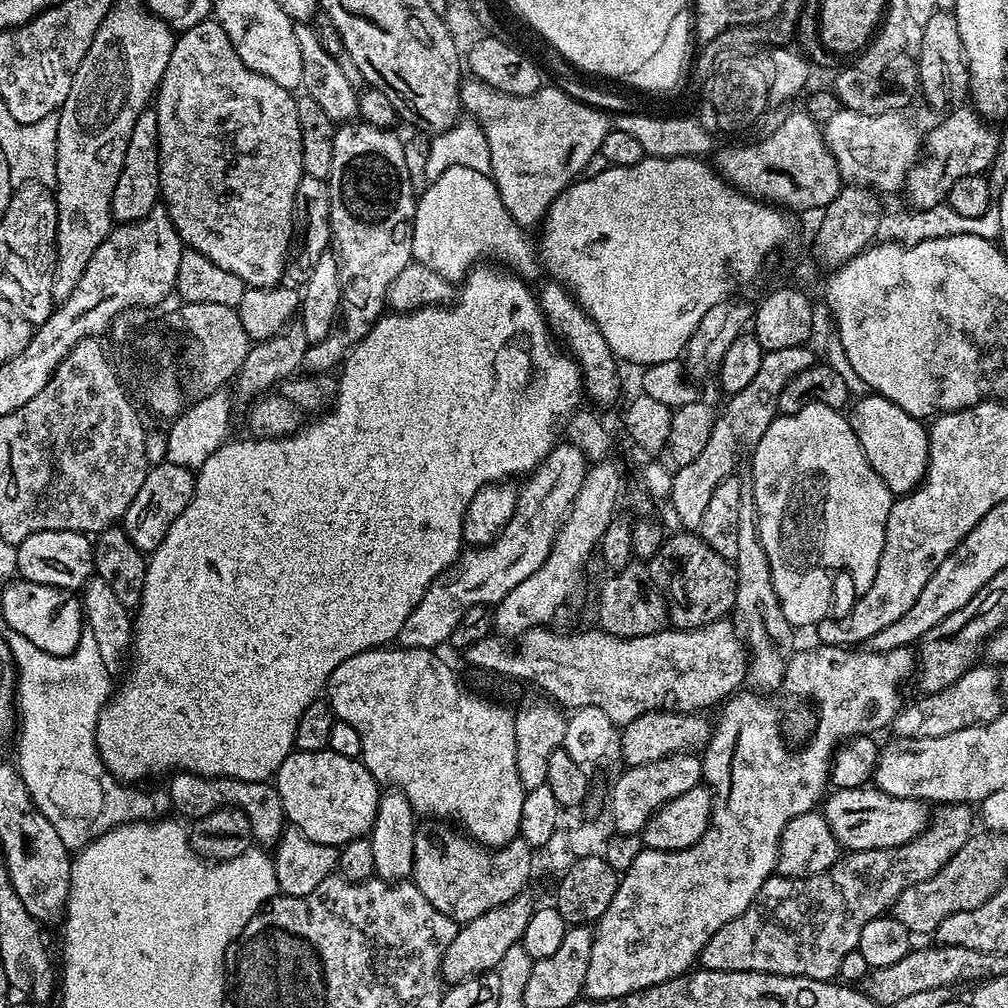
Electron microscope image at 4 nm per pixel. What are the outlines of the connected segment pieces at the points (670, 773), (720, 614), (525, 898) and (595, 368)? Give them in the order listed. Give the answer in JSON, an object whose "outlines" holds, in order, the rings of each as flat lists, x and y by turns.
{"outlines":[[[676,752,672,756,658,758,658,762,625,767,623,771,612,784,610,811,614,816,614,826,620,834,640,834,646,822,663,804,678,798,678,794,686,794,686,790,694,790,694,786,701,783,702,760,691,752]],[[692,530,677,531,677,536,667,537,663,545,663,555,680,556,680,573,672,588,672,600,668,604,671,623,677,629,701,628,715,620,723,620,736,607,738,578,736,566,718,550,712,550,702,537]],[[526,892,520,893,510,902,488,910,478,918,468,920,457,929,456,936,447,947,441,964,441,977,446,978,449,985,499,967,503,955,510,950,510,946,523,939,526,925,535,912,536,904,528,895,529,893]],[[549,280,538,290,540,308,548,319,548,327,562,341,576,365,580,367,580,377,584,379,584,392,596,404,612,404,620,396,620,368,618,358,610,350,608,340,602,338,602,330,590,318,590,314,578,304,569,289,557,280]]]}

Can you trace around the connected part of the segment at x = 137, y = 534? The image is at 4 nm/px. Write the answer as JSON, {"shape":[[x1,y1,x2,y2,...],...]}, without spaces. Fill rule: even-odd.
{"shape":[[169,462,149,467,146,482,142,482,142,490,130,502,122,521,122,527,128,533,130,542,138,546,138,550,145,554,155,552,156,547,166,538,170,526,186,510,196,491,195,475,187,467,174,465]]}

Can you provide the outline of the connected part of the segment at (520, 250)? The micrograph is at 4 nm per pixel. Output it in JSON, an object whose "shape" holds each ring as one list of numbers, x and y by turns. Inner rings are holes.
{"shape":[[450,166,419,193,412,258,451,282,463,281,481,262,499,262,529,278,536,272,536,248,528,236,506,210,489,173,470,170,470,166]]}

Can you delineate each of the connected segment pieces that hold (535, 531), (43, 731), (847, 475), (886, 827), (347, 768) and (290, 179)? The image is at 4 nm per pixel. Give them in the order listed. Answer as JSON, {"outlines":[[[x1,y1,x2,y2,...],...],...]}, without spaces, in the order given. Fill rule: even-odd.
{"outlines":[[[567,442,557,443,544,463,523,481,524,489,519,489,516,509,503,532,491,544,465,551,447,575,431,584,420,605,404,623,399,643,405,648,439,649,439,644,448,641,466,610,479,604,495,606,514,586,526,582,526,578,546,562,560,525,582,490,589,467,590,461,582,450]],[[84,630,77,648,68,656,48,654,13,631,7,633,6,639,18,677,18,767,22,782,26,782,26,790,34,798,34,806,46,814,64,845,79,850,111,828,167,817,167,799,155,800,140,786,116,779,100,757,96,727,100,711,114,691,114,680,102,662,94,634]],[[825,404,802,406,802,410,798,410,798,414,777,415,776,419,770,422,766,434,762,434,762,438,751,449,750,455,752,455,750,479,756,503,756,525,762,542,762,550,766,550,766,558,770,562,770,578,774,582,774,594,778,594,782,614,786,614,786,622,791,624,793,629,800,630,800,628,808,627,811,629,829,615,828,607,832,604,832,587,836,584,836,572,849,572,857,593,870,590,870,582,874,582,874,574,878,570,878,562,882,558,882,546,886,538,886,518,890,518,890,506,894,494,886,486,886,482,882,482,882,478,878,478,874,466,870,466,870,462,862,450,862,442,858,442,858,434,854,434,851,419,841,409,831,408]],[[875,786,838,788,827,793,822,811,841,849,861,852,897,848,919,836,930,823,930,812,919,800,894,798]],[[294,750,284,759,277,770,274,783,278,794,282,798,284,815,291,827,319,844,343,846,351,840,367,837,374,826,374,818,378,810,378,802,382,795,382,788,372,777,370,770,366,770,363,760,346,758,342,754,334,754,327,750,323,752,302,752]],[[209,18,176,36,166,74,156,90,154,111,158,118,160,195,181,240,198,254,206,254,214,266,238,274,247,287,277,287,285,279,293,247,292,216,294,220,297,215,296,191,304,175,296,96,278,82,254,74,238,58,226,30]]]}

